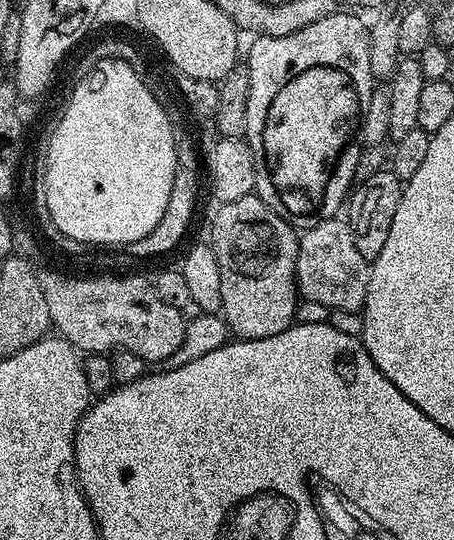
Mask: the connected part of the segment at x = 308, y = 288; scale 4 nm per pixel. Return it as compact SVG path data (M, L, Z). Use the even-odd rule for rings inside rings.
M344 219L323 221L303 230L298 240L296 287L299 296L316 305L325 305L328 311L341 309L360 313L366 303L370 263L358 252L351 224Z

